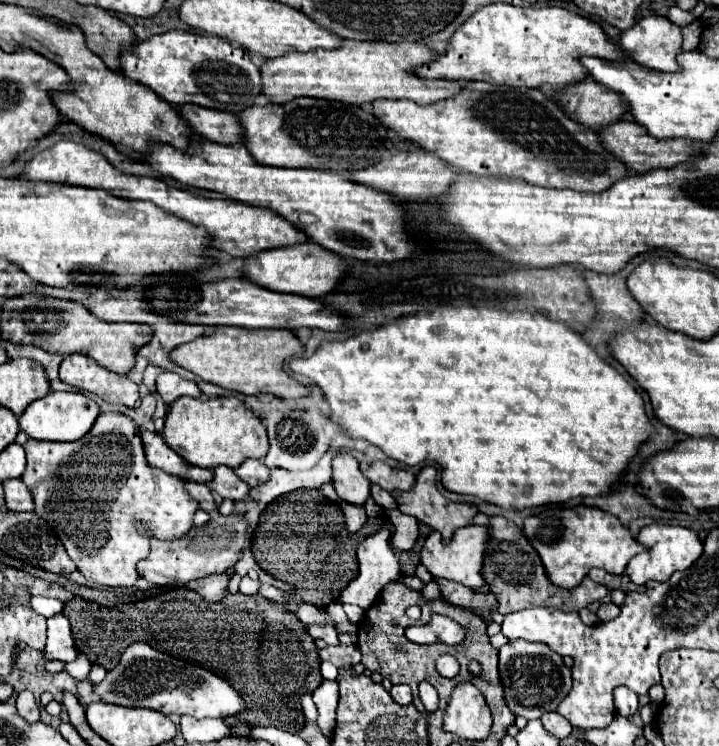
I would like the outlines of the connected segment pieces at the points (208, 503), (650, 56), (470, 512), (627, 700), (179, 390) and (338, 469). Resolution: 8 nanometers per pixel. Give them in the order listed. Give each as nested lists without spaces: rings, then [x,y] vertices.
[[[188,481],[188,483],[184,483],[184,489],[186,489],[188,495],[200,505],[200,509],[204,509],[206,513],[214,513],[214,511],[216,511],[216,503],[214,503],[214,499],[212,499],[212,491],[210,491],[204,483]]]
[[[658,15],[642,17],[634,27],[622,33],[620,47],[628,51],[630,57],[634,57],[634,61],[640,63],[642,67],[654,71],[680,71],[680,65],[676,63],[676,55],[682,53],[682,29],[666,17],[658,17]]]
[[[434,467],[422,469],[422,471],[416,475],[414,487],[408,489],[408,491],[398,491],[398,493],[396,493],[396,501],[398,501],[398,509],[400,509],[402,513],[412,515],[412,517],[416,517],[418,521],[422,521],[422,523],[430,525],[432,529],[440,531],[446,545],[448,545],[452,533],[454,533],[458,527],[468,525],[470,519],[476,515],[476,507],[474,507],[474,505],[452,503],[452,501],[448,501],[446,497],[440,495],[440,491],[438,491],[438,487],[436,487],[436,469],[434,469]]]
[[[616,687],[614,689],[614,707],[618,715],[632,717],[634,713],[638,713],[638,695],[630,691],[628,687]]]
[[[164,371],[158,381],[156,381],[156,387],[158,387],[158,395],[170,405],[172,401],[176,401],[178,397],[200,397],[202,391],[198,389],[198,385],[194,381],[188,381],[188,379],[182,379],[178,373],[170,373],[170,371]]]
[[[336,453],[332,459],[332,485],[338,497],[352,505],[364,505],[370,497],[370,481],[362,475],[350,453]]]

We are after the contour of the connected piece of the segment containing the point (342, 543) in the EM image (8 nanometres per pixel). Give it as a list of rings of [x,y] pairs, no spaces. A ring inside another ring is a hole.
[[[276,499],[264,509],[256,531],[252,533],[252,555],[274,579],[294,585],[294,593],[300,595],[300,599],[324,609],[330,603],[340,601],[338,595],[342,587],[358,573],[356,547],[378,529],[380,521],[370,521],[362,531],[350,533],[344,523],[344,513],[334,501],[284,503]],[[320,527],[322,533],[330,535],[330,541],[320,541]]]

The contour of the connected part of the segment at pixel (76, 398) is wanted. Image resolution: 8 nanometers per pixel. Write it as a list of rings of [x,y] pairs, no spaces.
[[[50,391],[46,397],[30,403],[26,411],[20,415],[20,429],[38,441],[76,441],[84,437],[94,425],[100,409],[98,405],[86,397],[84,393],[54,393]]]

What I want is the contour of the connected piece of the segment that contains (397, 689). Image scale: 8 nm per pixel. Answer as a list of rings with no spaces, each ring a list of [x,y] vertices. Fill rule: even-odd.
[[[394,685],[390,689],[390,695],[398,705],[410,705],[412,703],[412,691],[408,685]]]

